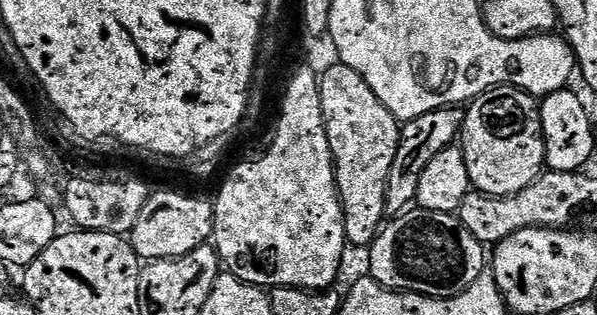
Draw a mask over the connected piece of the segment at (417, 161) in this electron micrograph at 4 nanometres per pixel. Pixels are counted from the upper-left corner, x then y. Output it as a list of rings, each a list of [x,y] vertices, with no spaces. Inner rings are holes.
[[[449,107],[403,122],[398,155],[394,155],[394,167],[390,167],[390,179],[386,187],[386,207],[389,214],[399,215],[415,202],[418,183],[421,182],[430,159],[434,159],[438,151],[446,151],[446,147],[457,144],[460,131],[464,128],[464,114],[463,108]]]

